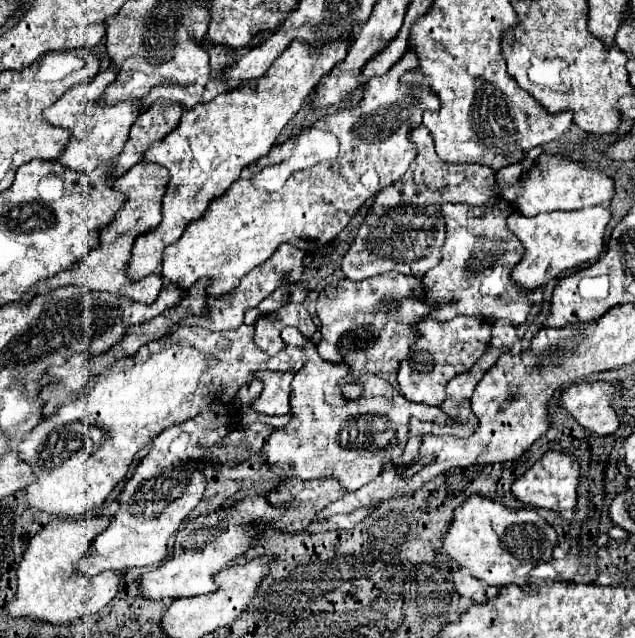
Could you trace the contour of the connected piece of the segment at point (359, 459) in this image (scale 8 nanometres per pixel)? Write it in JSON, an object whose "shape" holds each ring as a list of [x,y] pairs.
{"shape":[[[304,347],[310,351],[310,359],[292,379],[290,409],[294,415],[290,423],[276,429],[262,447],[268,467],[280,479],[298,477],[306,481],[334,477],[344,485],[346,493],[352,493],[376,479],[386,463],[404,453],[408,443],[408,421],[412,417],[420,421],[452,423],[440,407],[406,401],[396,387],[378,375],[362,375],[358,379],[364,383],[362,395],[346,399],[340,379],[348,375],[348,367],[344,363],[330,363],[312,347]]]}

